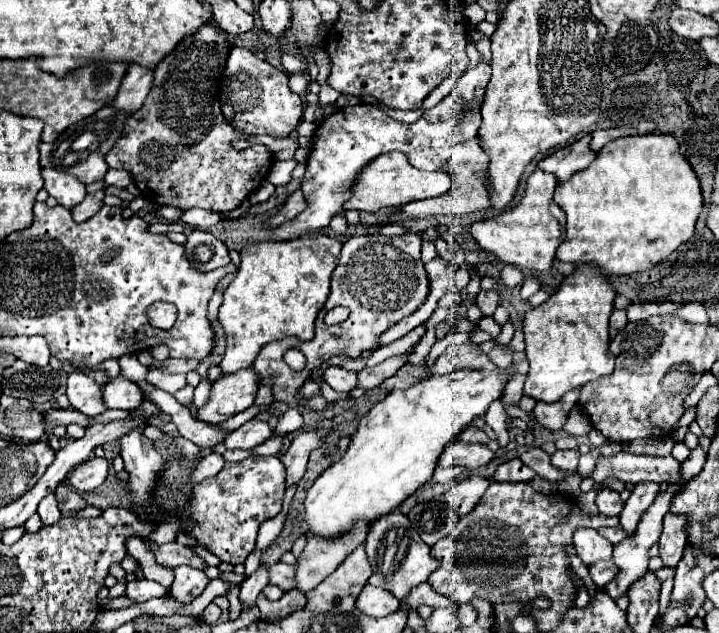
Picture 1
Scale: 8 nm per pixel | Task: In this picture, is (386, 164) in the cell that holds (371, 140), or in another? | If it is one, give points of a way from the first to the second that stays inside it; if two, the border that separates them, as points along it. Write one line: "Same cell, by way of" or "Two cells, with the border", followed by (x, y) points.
Two cells, with the border (346, 210), (345, 203), (353, 196), (362, 170), (371, 161), (385, 153), (393, 151), (406, 153), (409, 161), (417, 169), (436, 171), (443, 168)

